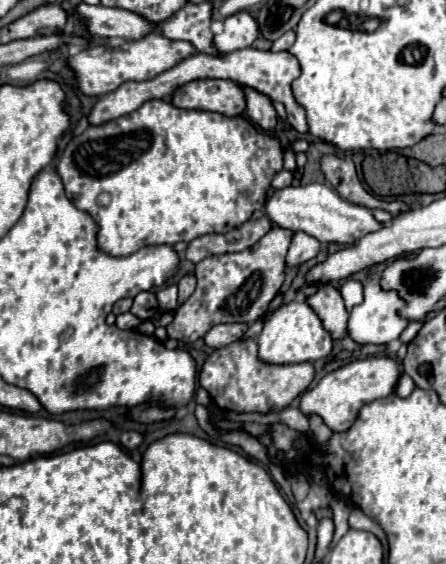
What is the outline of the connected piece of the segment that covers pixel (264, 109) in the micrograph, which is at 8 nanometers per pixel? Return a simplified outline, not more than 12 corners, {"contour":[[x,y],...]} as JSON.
{"contour":[[244,87],[248,117],[260,129],[274,131],[278,115],[272,101]]}

